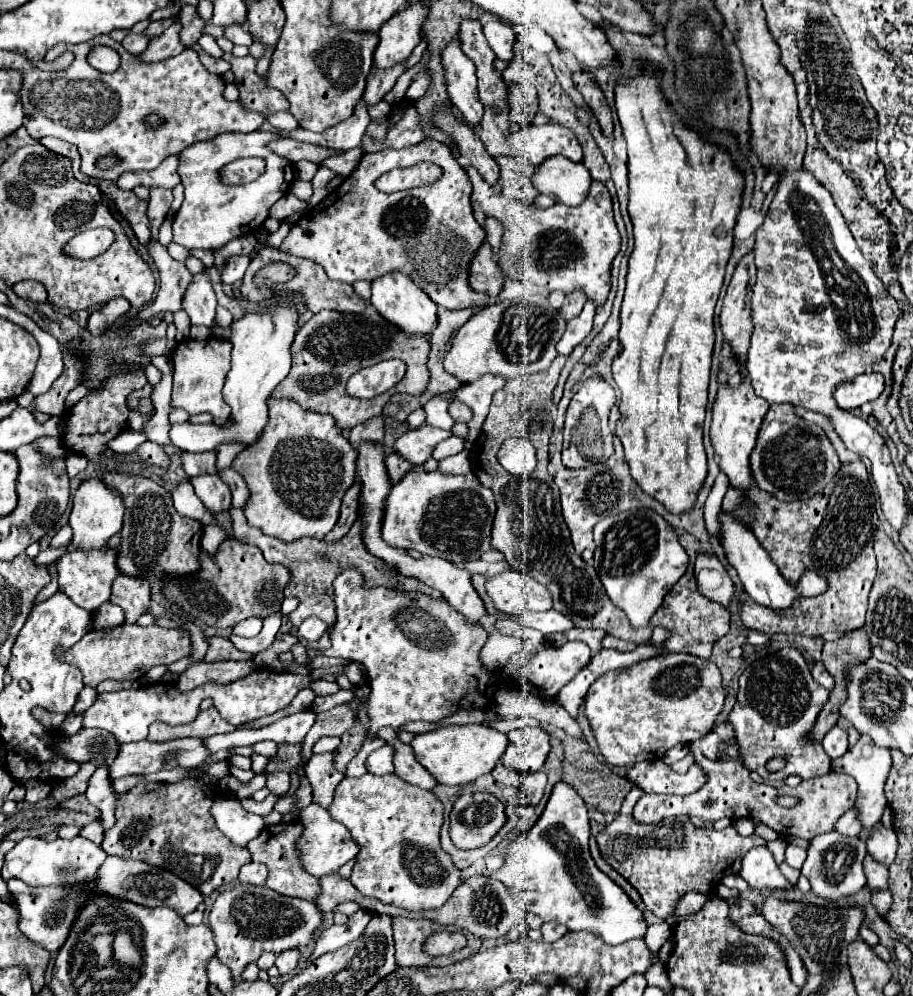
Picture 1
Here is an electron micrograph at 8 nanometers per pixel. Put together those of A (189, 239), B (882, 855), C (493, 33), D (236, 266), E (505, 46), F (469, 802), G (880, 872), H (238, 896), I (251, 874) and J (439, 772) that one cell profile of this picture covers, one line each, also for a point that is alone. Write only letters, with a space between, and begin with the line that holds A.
A
B
C E
D
F
G
H
I
J

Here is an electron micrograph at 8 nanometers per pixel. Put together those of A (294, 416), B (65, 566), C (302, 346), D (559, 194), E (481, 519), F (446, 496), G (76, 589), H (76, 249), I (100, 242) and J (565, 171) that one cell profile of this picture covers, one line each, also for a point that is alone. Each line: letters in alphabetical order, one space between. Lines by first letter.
A
B G
C
D J
E F
H I

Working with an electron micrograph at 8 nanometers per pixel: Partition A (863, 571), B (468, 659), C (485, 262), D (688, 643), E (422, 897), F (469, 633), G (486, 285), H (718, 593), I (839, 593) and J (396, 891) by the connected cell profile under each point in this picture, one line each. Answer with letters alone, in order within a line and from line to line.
A I
B F
C G
D
E J
H

